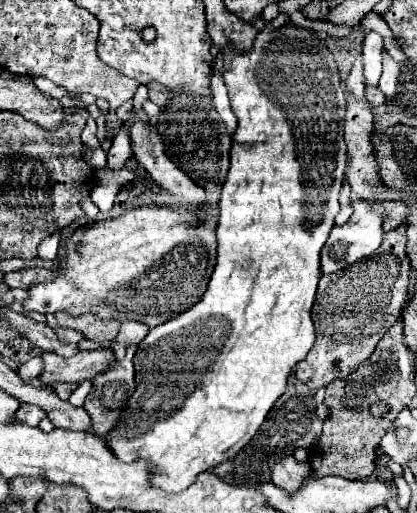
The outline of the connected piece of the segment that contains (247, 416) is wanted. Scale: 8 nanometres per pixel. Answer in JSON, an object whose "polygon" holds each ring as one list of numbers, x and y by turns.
{"polygon":[[283,26,273,32,263,30,257,34,257,42,253,44,253,50,249,54,241,54,241,58,233,58,233,62,225,62,225,84,229,88,231,108,239,120,237,132,233,134,233,146,231,146,231,168,227,174,227,180,221,190,221,216,217,224,217,264,213,270,213,276,209,280,205,296,187,312,175,316,173,320,159,324,149,330,145,340,137,346,135,354,135,392,131,394,125,412,121,412,121,418,117,426,103,436,109,450,121,460,121,462,135,462,139,458,147,460,151,464,151,476,149,484,155,488,161,488,165,492,181,492,187,490,195,478,201,472,207,472,209,468,233,458,251,438,257,434,259,426,265,422,267,412,275,404,275,400,285,392,287,378,291,376,295,364,299,364,315,342,315,328,311,320,311,306,317,292,317,282,321,276,319,270,319,254,321,248,333,228,333,218,339,212,339,190,345,176,345,162,347,162,347,150,343,140,343,124,345,124,345,92,339,80,339,72,333,60,333,54,327,50,325,40,317,36,317,32,299,28,299,26]]}

